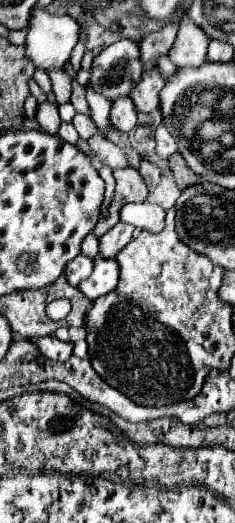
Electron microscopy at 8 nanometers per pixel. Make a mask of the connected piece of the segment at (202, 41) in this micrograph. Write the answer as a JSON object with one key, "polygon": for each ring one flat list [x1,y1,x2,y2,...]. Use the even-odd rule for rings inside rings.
{"polygon":[[184,17,180,23,178,37,170,49,170,59,176,67,198,67,202,59,206,59,206,47,208,47,208,35,202,27,198,27,192,19]]}

